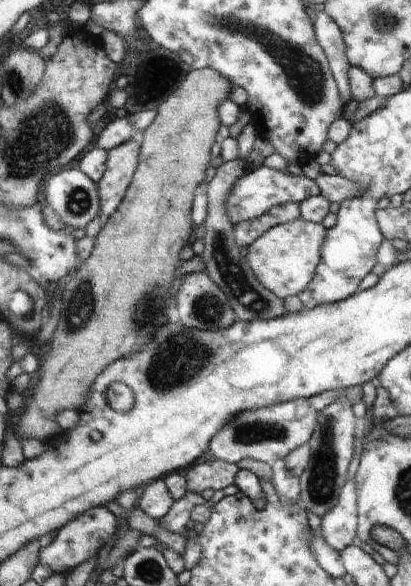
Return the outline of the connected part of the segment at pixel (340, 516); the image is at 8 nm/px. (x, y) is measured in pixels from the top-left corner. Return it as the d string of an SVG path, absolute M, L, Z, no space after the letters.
M349 479L341 489L338 503L322 518L322 539L335 552L341 552L353 544L358 525L358 508L355 479Z

